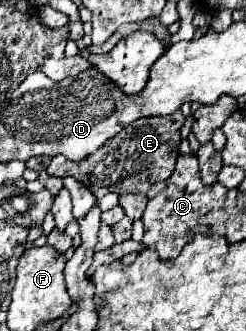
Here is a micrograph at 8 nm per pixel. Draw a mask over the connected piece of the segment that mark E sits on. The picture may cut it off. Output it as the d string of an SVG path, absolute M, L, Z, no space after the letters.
M181 112L169 114L167 118L141 118L135 126L127 126L115 138L105 142L93 156L77 162L67 160L65 156L51 158L47 174L67 178L73 176L85 186L95 186L95 196L101 198L107 192L131 190L133 194L145 194L155 182L167 180L175 168L175 158L181 144L181 128L185 116Z

